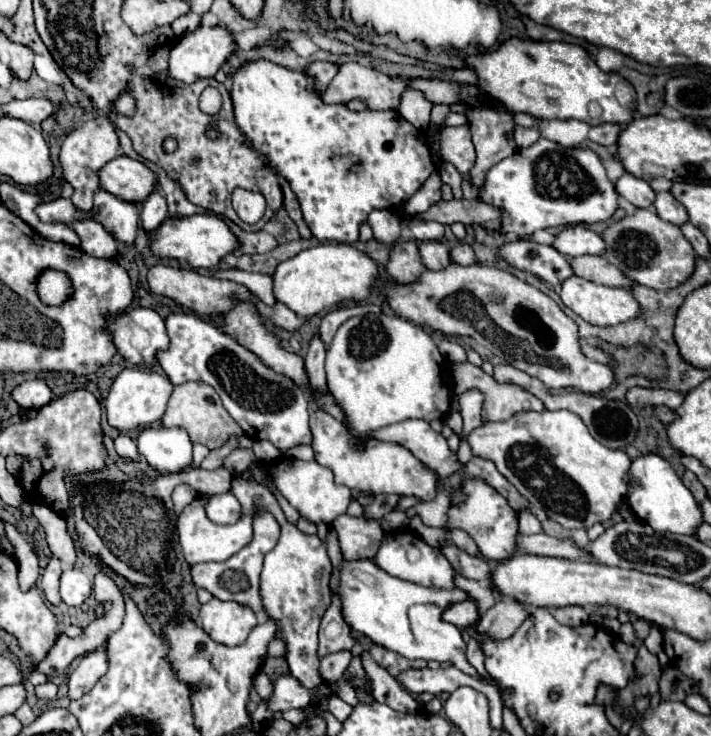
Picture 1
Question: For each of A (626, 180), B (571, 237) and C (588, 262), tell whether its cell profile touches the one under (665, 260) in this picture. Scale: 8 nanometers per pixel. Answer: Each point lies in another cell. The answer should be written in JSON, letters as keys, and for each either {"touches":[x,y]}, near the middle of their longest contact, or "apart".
{"A":{"touches":[644,207]},"B":{"touches":[603,242]},"C":{"touches":[619,269]}}

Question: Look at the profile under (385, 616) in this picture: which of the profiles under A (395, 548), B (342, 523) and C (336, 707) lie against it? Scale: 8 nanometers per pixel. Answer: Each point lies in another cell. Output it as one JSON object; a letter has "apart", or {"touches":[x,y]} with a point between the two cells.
{"A":{"touches":[408,580]},"B":{"touches":[357,558]},"C":"apart"}

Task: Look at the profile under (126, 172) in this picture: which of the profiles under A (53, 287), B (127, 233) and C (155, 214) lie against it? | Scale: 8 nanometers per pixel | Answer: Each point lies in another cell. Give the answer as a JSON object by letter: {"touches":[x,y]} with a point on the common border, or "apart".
{"A":"apart","B":{"touches":[119,197]},"C":{"touches":[149,193]}}

